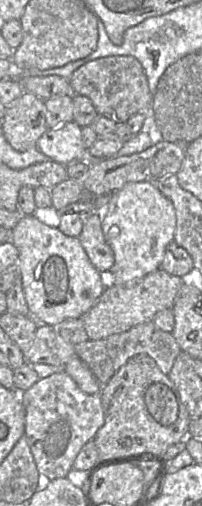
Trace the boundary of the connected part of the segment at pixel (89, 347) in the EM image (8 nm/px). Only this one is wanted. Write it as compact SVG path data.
M152 321L106 338L77 343L74 349L76 356L89 367L101 385L106 384L130 358L139 354L151 357L160 370L168 375L175 359L182 352L172 333L161 330Z

